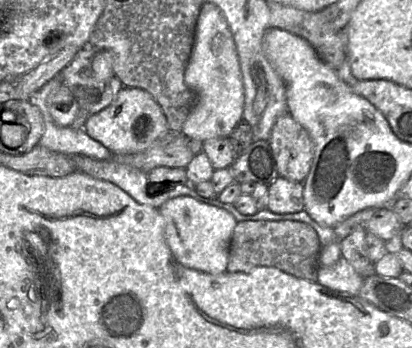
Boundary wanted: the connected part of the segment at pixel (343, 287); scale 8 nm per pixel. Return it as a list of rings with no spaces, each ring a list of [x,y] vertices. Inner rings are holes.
[[[340,257],[332,266],[320,266],[317,282],[334,291],[358,295],[363,278],[344,257]]]

